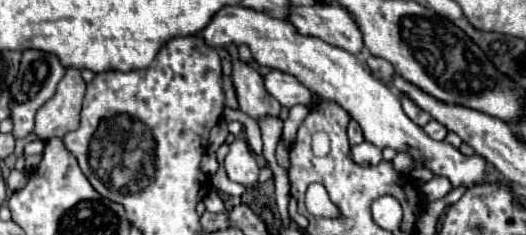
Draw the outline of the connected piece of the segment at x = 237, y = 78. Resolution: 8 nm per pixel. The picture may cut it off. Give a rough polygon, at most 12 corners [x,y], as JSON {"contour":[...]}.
{"contour":[[232,56],[232,82],[240,110],[258,120],[278,116],[280,104],[262,76]]}

